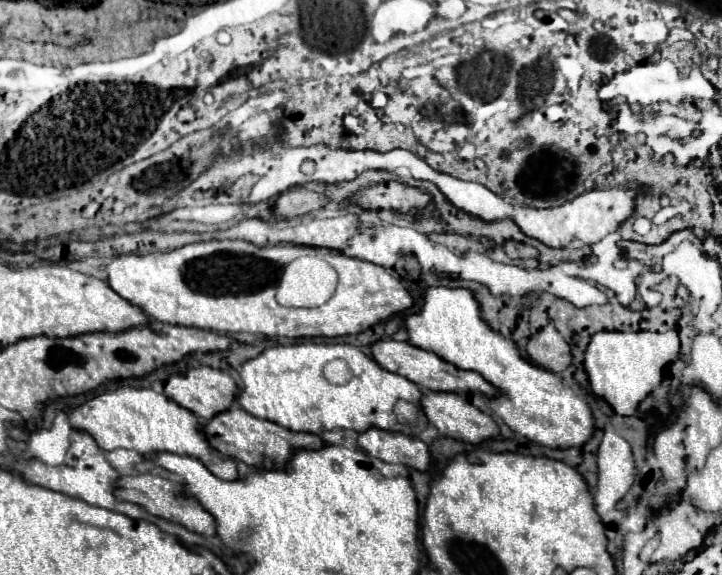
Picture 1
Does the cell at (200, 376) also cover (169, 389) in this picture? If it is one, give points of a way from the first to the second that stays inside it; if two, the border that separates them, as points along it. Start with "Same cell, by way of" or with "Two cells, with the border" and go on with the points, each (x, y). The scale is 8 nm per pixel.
Same cell, by way of (194, 373), (192, 382)

